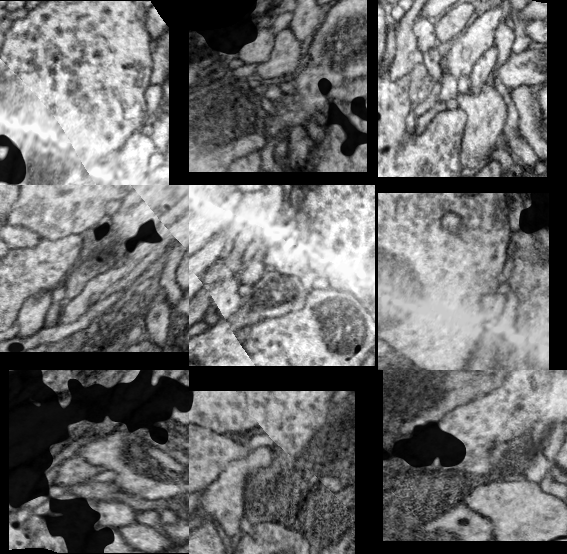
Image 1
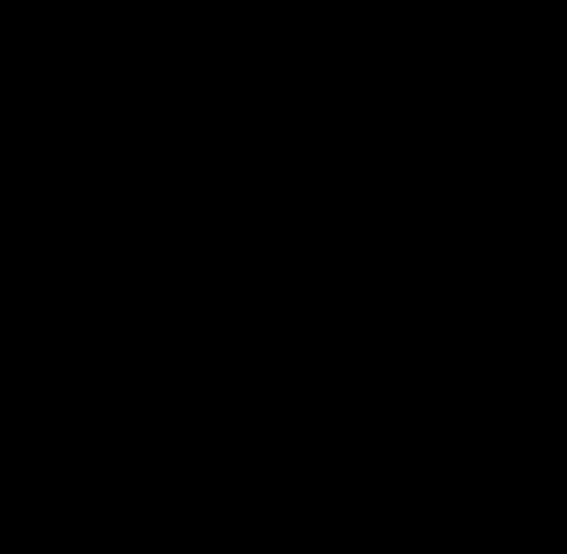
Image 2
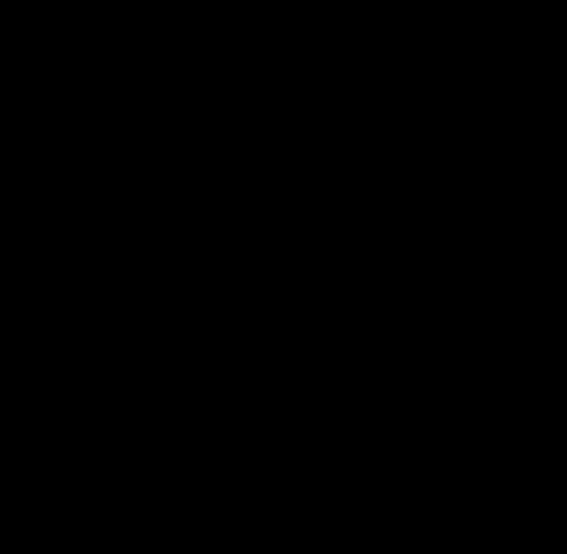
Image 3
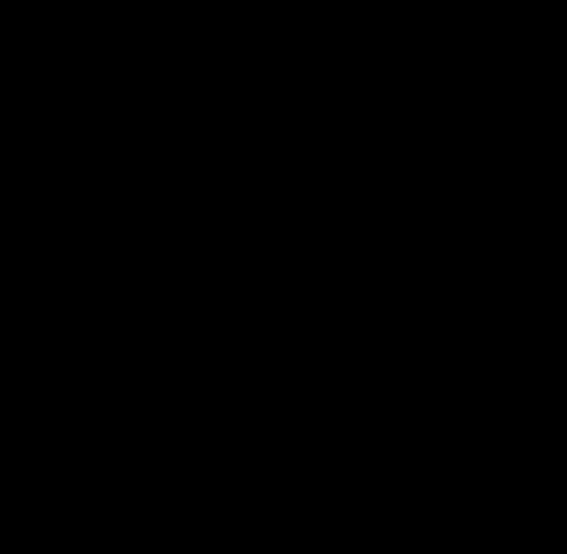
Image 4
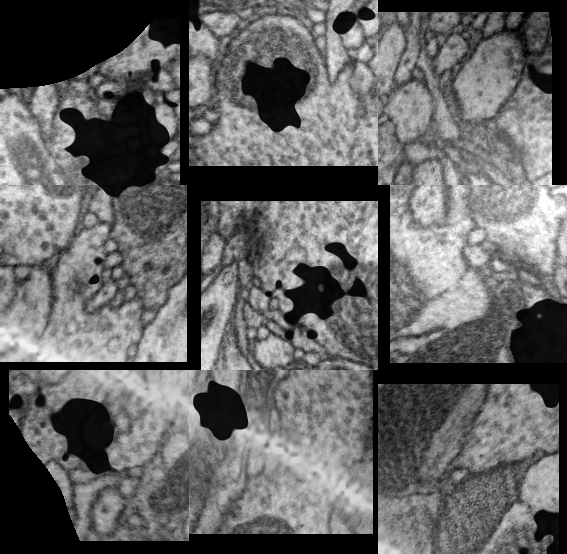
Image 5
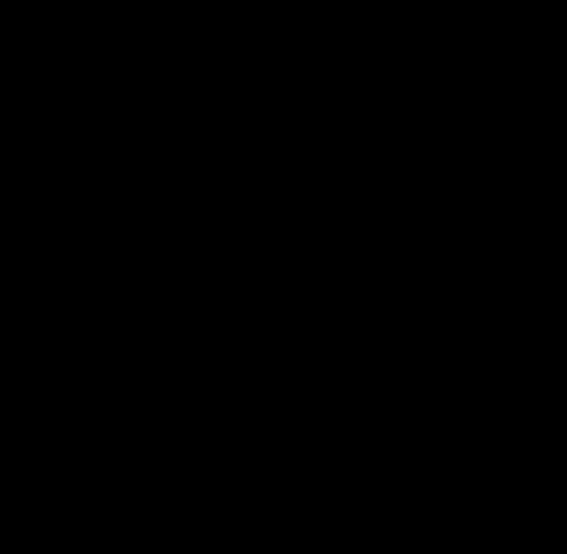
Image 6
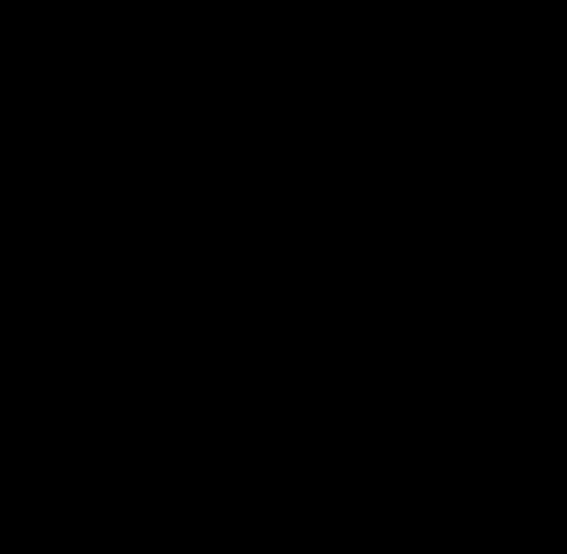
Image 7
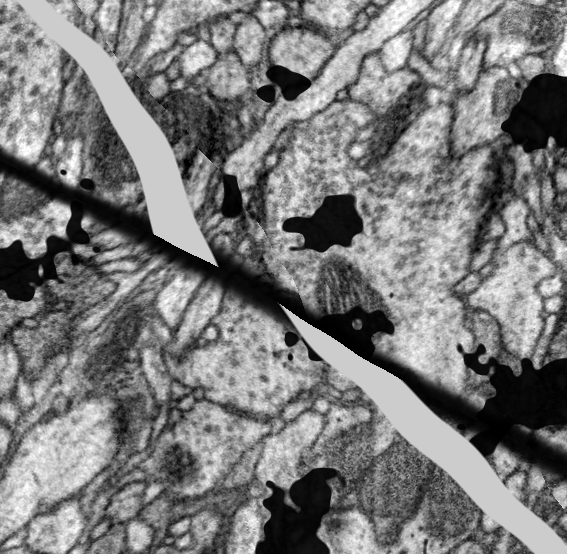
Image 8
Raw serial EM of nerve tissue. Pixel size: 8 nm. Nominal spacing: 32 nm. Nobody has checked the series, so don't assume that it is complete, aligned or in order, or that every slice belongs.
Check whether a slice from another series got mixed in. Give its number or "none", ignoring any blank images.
none

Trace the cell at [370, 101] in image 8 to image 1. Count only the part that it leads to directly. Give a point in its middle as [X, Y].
[406, 55]

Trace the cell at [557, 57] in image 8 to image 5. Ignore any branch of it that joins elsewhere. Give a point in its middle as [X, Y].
[482, 85]

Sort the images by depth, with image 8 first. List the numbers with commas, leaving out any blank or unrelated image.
8, 1, 5

